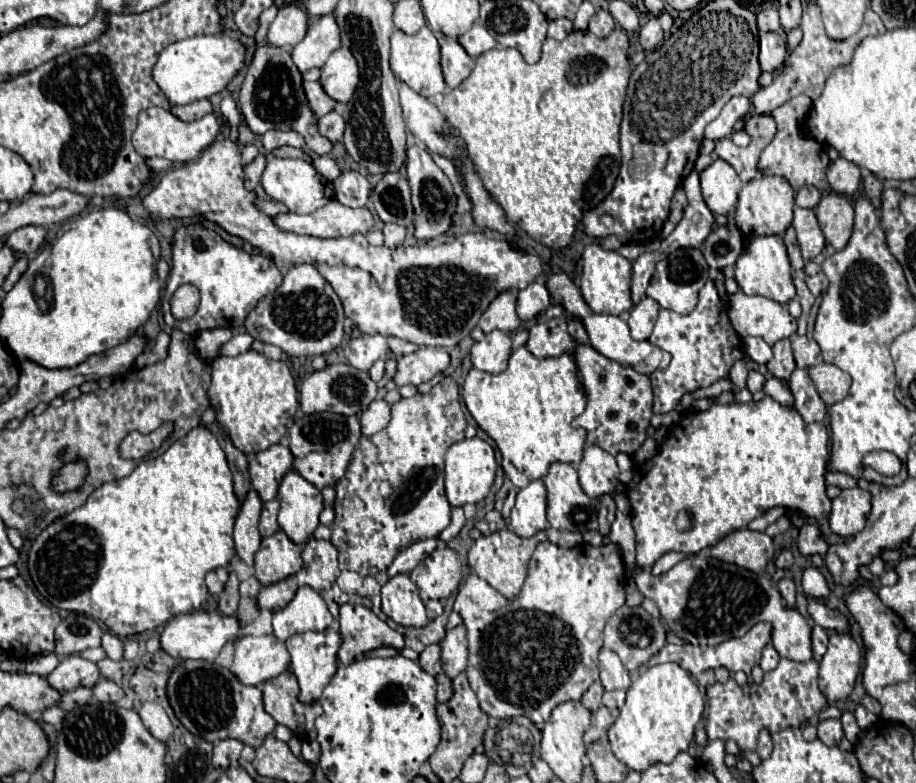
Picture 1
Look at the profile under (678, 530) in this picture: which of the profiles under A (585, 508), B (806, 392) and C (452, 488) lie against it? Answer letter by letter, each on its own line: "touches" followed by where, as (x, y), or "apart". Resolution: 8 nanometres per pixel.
A: apart
B: touches (804, 420)
C: apart

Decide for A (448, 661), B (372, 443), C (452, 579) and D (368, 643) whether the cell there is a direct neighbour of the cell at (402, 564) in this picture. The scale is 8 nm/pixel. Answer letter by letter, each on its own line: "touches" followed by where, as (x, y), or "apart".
A: apart
B: touches (408, 546)
C: touches (424, 558)
D: apart

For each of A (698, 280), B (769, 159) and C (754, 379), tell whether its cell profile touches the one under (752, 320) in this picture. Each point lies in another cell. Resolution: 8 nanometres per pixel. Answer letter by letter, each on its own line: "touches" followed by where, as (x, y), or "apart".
A: apart
B: apart
C: apart

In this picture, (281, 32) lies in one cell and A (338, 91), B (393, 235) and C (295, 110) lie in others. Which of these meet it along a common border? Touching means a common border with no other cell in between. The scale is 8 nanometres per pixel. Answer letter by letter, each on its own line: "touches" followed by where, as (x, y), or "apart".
A: apart
B: apart
C: touches (279, 46)

